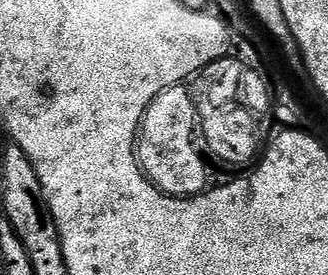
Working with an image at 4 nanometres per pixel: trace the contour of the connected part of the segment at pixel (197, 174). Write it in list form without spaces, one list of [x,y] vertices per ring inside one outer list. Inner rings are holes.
[[[185,79],[172,82],[172,86],[151,97],[149,107],[133,123],[132,161],[135,161],[136,172],[160,192],[160,197],[176,203],[199,197],[211,198],[211,194],[217,193],[215,187],[225,181],[226,156],[219,155],[211,162],[211,145],[195,106],[194,91],[193,83],[185,83]]]

